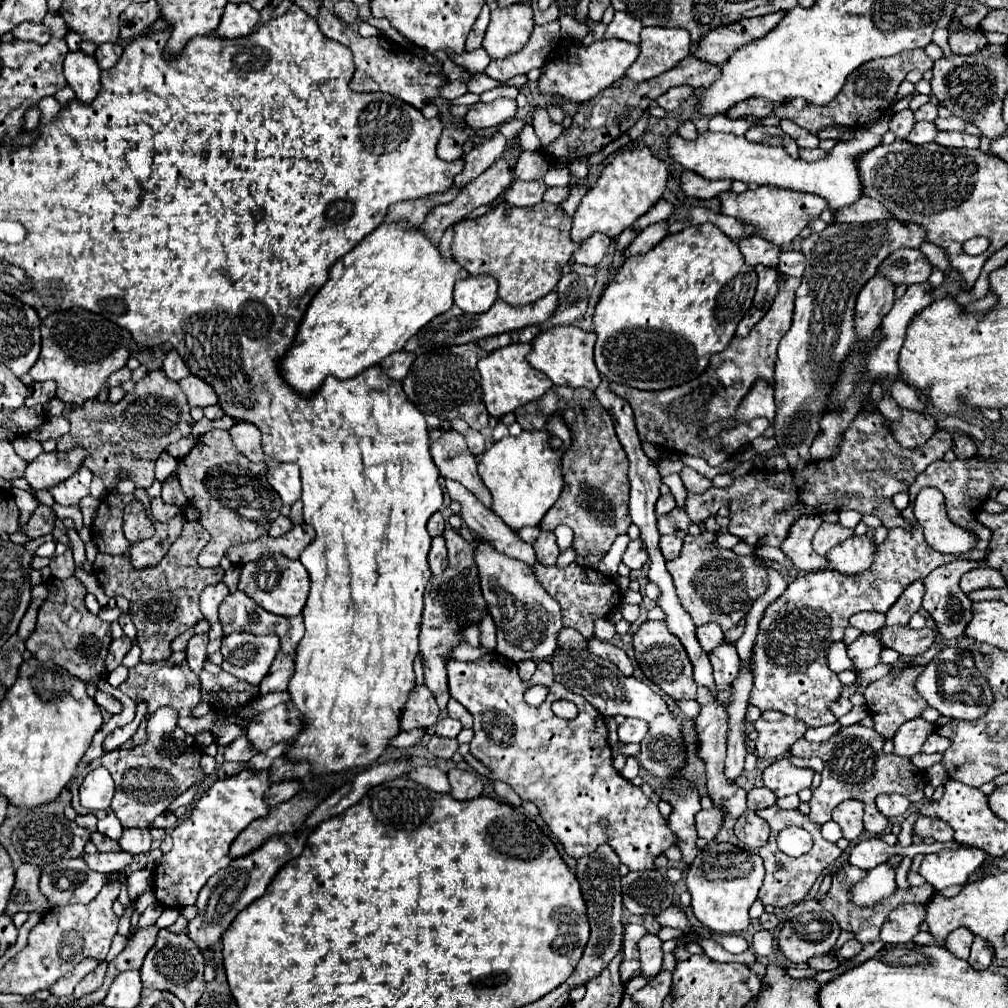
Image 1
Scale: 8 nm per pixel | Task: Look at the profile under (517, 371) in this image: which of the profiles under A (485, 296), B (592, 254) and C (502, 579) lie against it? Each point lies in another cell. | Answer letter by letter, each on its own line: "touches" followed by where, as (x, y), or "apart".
A: apart
B: apart
C: apart

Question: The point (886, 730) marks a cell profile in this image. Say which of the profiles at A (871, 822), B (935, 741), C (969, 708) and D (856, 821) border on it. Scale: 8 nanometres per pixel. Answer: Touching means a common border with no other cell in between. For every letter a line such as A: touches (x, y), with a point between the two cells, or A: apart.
A: touches (878, 733)
B: apart
C: touches (917, 688)
D: apart

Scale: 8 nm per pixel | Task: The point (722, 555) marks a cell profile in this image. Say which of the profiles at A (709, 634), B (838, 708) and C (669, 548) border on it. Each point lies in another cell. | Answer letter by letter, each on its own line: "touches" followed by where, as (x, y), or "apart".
A: touches (711, 622)
B: apart
C: touches (679, 554)

